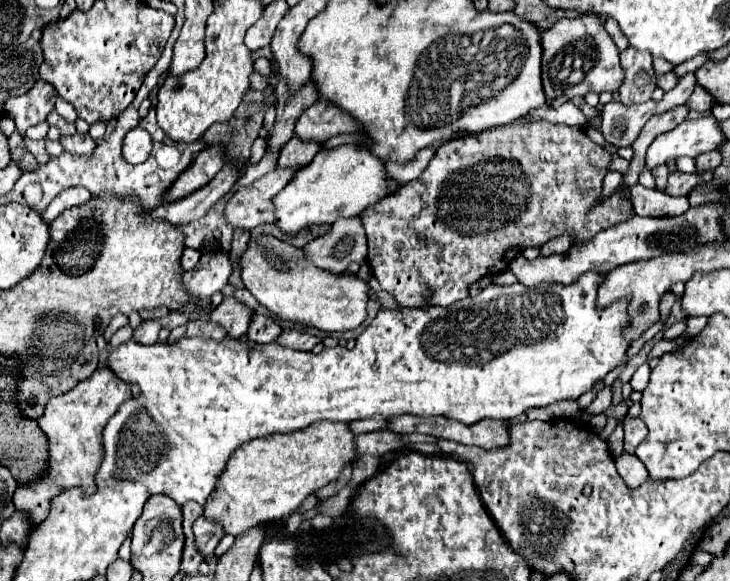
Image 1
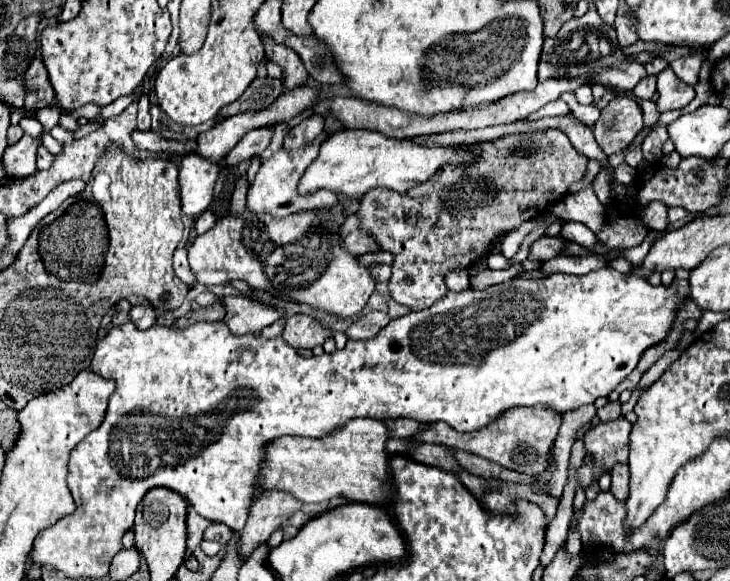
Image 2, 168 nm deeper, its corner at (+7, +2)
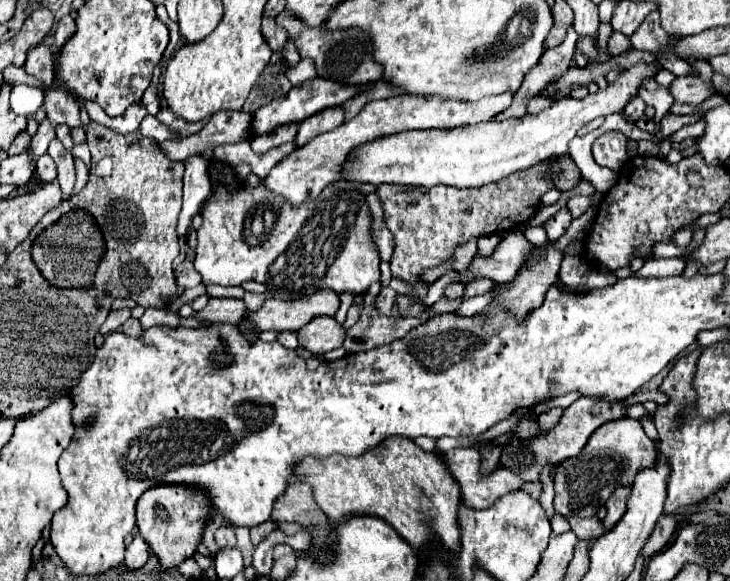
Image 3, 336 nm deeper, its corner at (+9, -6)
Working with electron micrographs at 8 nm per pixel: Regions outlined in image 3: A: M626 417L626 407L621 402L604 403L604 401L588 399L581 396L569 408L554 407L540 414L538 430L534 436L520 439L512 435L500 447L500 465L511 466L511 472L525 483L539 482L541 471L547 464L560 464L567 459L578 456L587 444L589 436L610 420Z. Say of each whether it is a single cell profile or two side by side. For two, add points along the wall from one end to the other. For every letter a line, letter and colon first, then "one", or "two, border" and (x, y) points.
A: two, border (563, 410), (558, 421), (551, 427), (545, 431), (538, 429)

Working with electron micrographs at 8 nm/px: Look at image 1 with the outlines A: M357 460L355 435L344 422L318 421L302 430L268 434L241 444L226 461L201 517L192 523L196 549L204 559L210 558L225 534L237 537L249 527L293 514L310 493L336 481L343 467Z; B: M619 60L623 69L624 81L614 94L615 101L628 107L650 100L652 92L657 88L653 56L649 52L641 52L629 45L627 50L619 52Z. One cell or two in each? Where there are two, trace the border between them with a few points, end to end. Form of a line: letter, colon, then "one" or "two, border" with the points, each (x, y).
A: two, border (201, 517), (204, 516), (209, 520), (213, 520), (225, 533)
B: one

